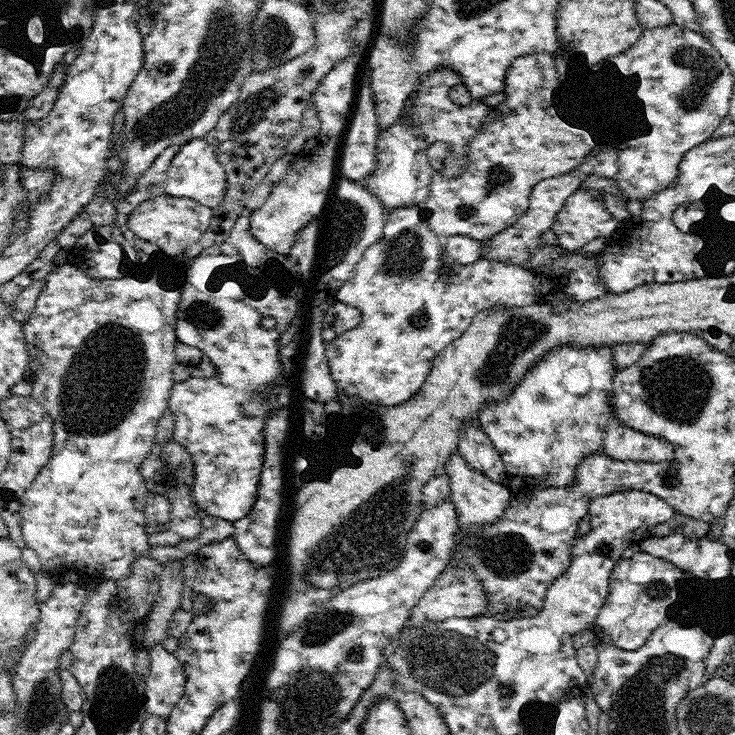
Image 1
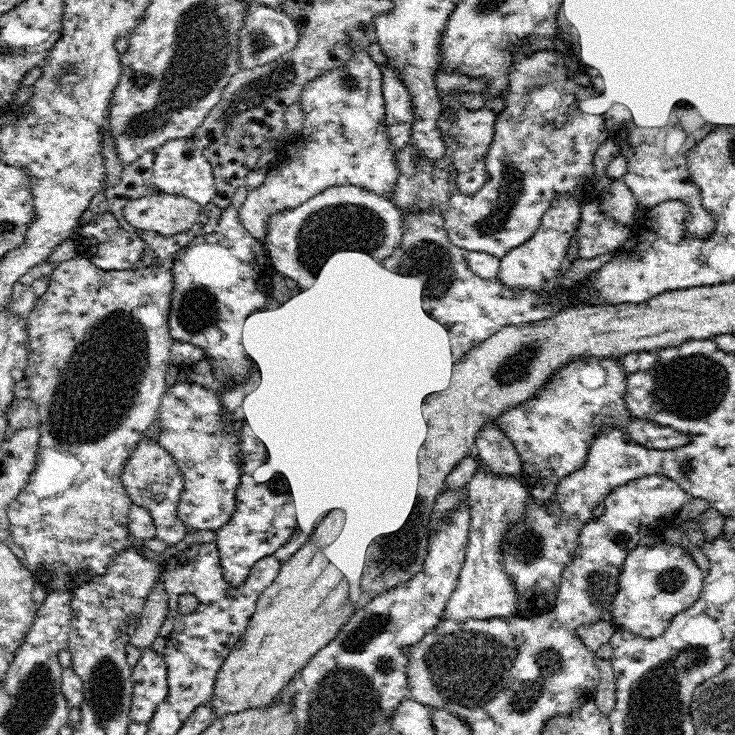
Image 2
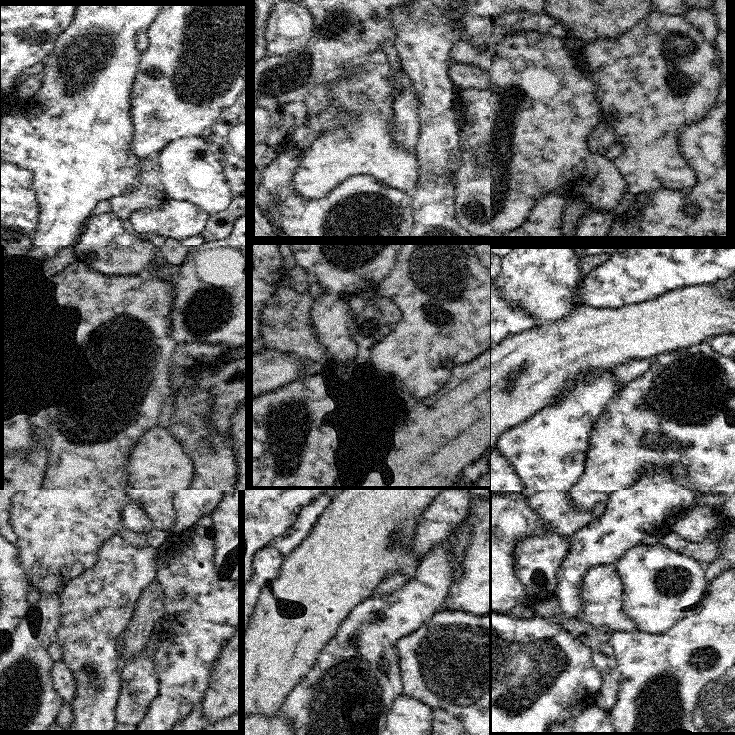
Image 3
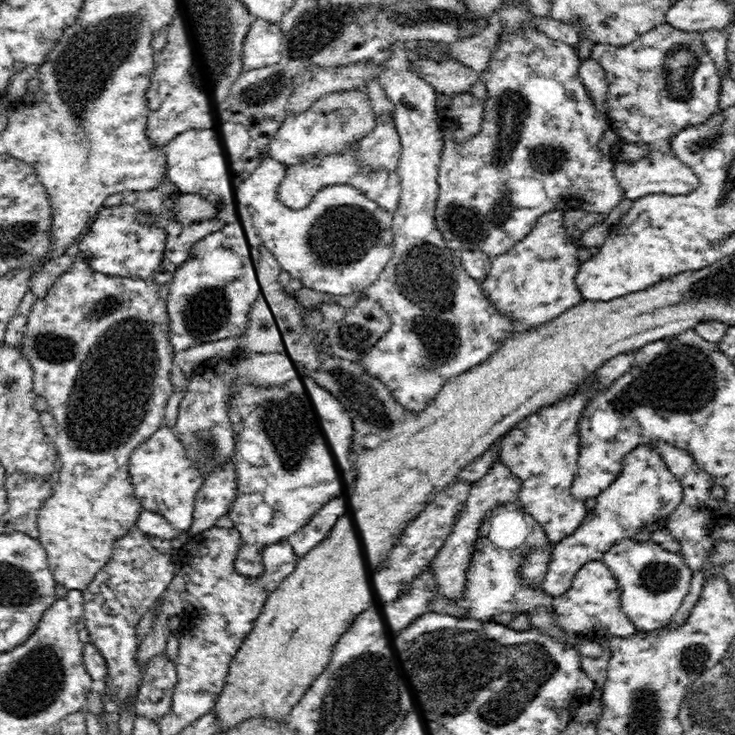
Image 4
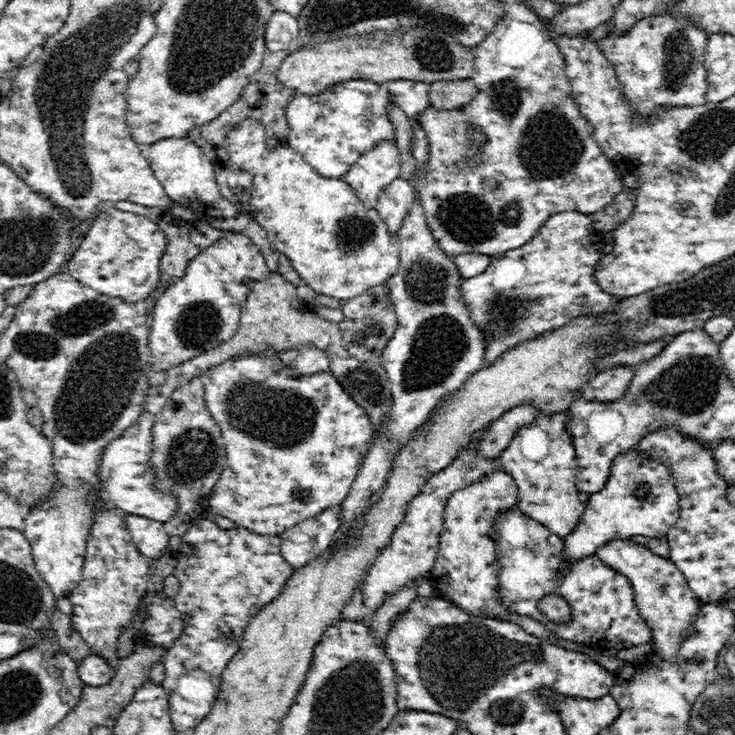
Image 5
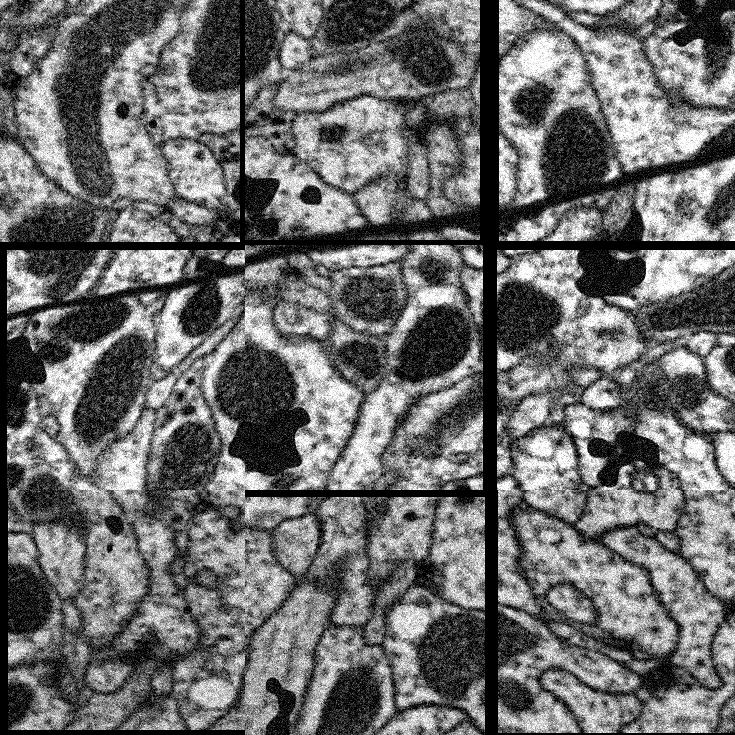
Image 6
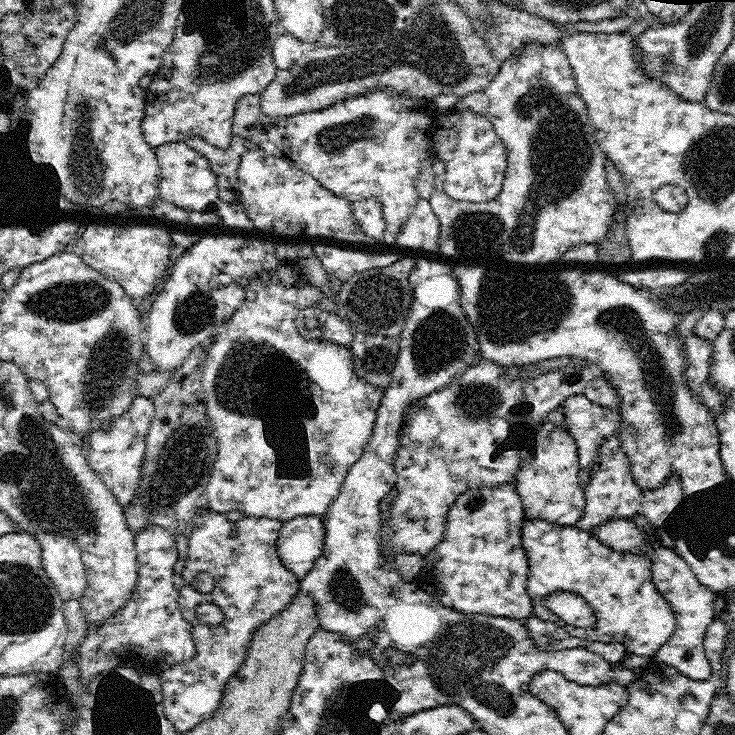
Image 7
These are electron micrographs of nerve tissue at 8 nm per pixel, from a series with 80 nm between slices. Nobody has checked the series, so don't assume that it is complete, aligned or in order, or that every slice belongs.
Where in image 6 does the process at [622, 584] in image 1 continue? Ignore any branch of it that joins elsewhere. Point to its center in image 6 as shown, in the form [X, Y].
[680, 588]

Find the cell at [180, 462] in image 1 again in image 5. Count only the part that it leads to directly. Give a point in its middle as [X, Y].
[126, 473]

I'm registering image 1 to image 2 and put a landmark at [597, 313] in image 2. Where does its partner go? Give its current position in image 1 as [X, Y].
[579, 305]

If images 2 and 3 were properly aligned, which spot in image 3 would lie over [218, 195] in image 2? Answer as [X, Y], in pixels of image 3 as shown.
[229, 201]

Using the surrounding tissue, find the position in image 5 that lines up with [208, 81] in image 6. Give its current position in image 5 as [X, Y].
[190, 74]

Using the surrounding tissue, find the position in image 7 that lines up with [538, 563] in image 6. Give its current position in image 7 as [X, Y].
[533, 569]

